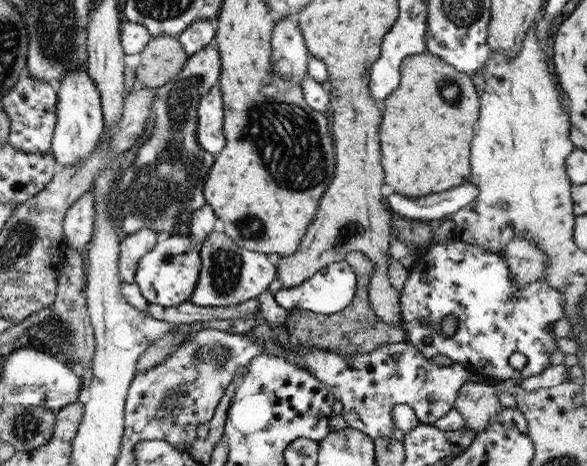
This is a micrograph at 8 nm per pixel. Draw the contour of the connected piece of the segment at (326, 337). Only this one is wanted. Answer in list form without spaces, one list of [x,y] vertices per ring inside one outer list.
[[[349,251],[345,260],[351,268],[353,268],[353,272],[355,272],[357,278],[355,298],[351,301],[351,303],[349,303],[349,306],[346,309],[339,311],[337,314],[317,314],[306,311],[289,311],[284,326],[290,333],[294,342],[298,342],[300,347],[303,348],[317,346],[317,348],[333,350],[333,352],[339,352],[339,354],[343,354],[343,356],[347,358],[347,356],[351,356],[351,354],[373,352],[373,350],[375,350],[377,346],[381,346],[381,344],[399,343],[405,341],[406,331],[401,326],[397,326],[397,324],[383,322],[383,320],[375,314],[375,311],[370,305],[369,285],[373,282],[373,260],[362,251]]]

